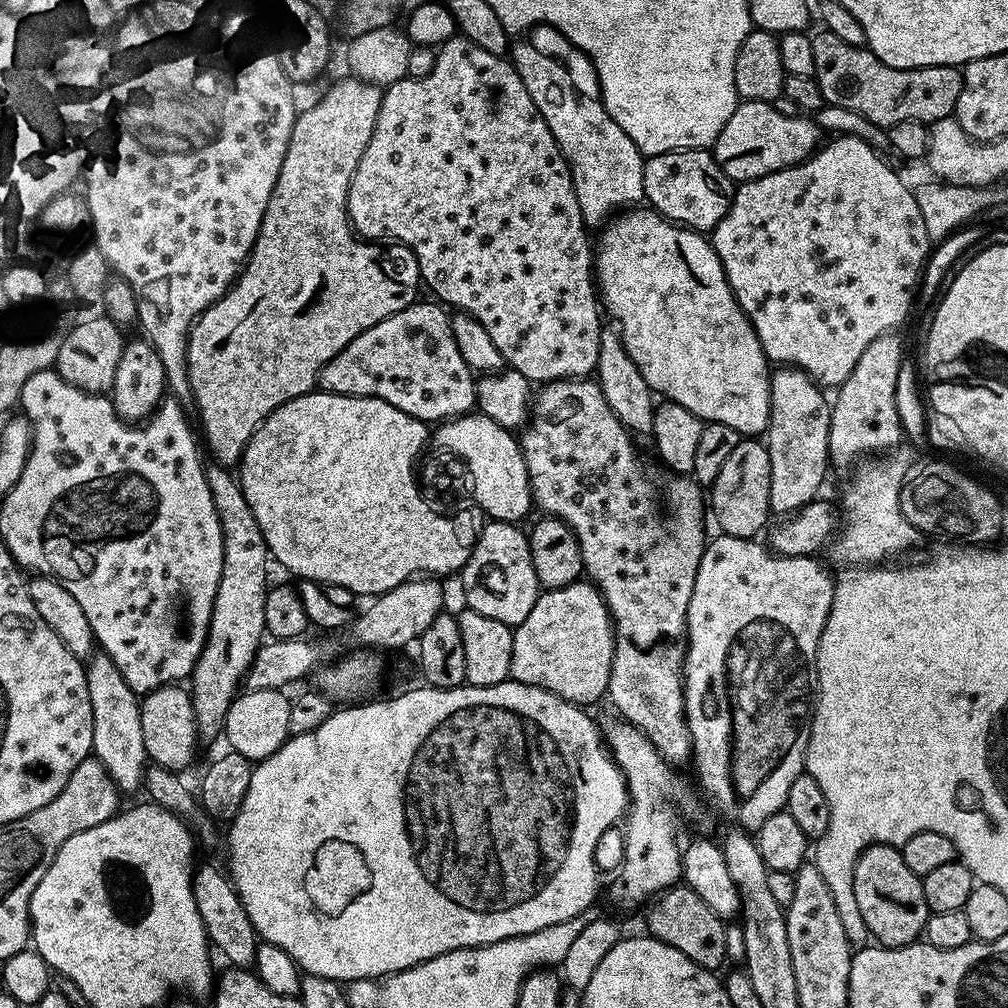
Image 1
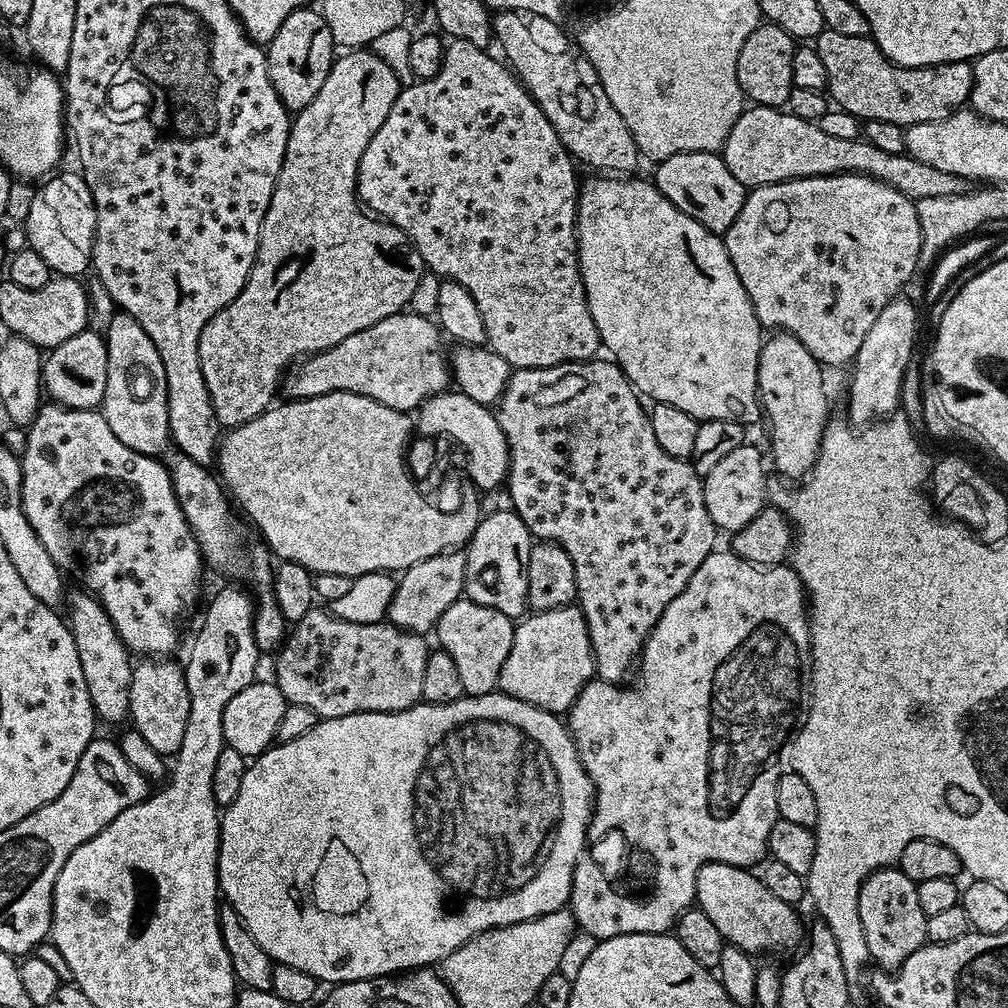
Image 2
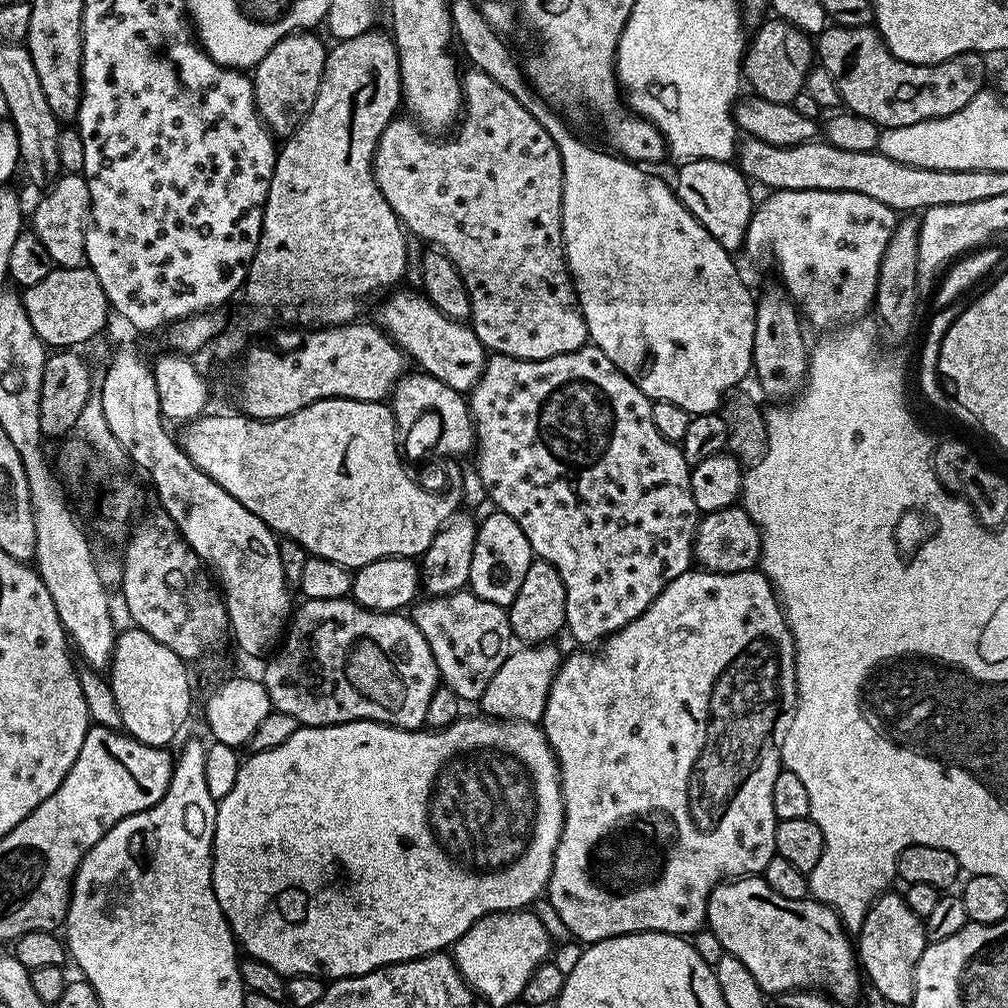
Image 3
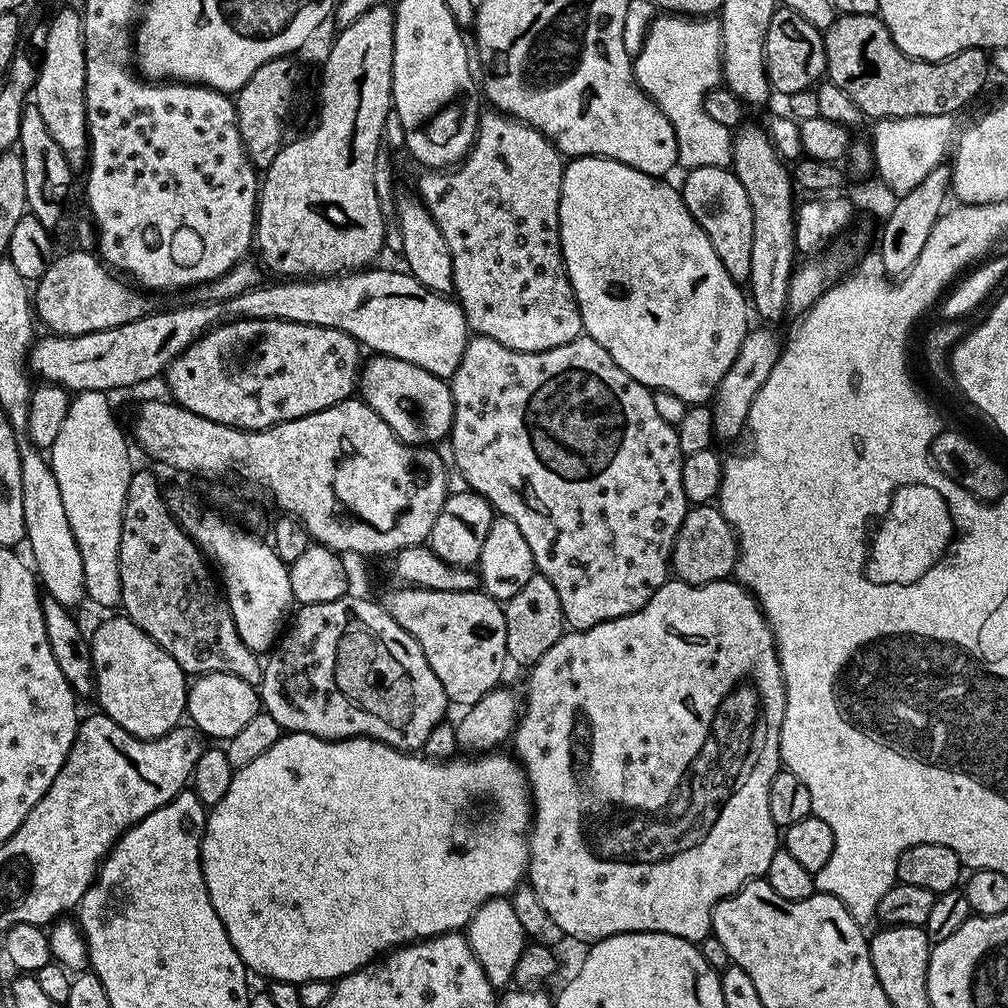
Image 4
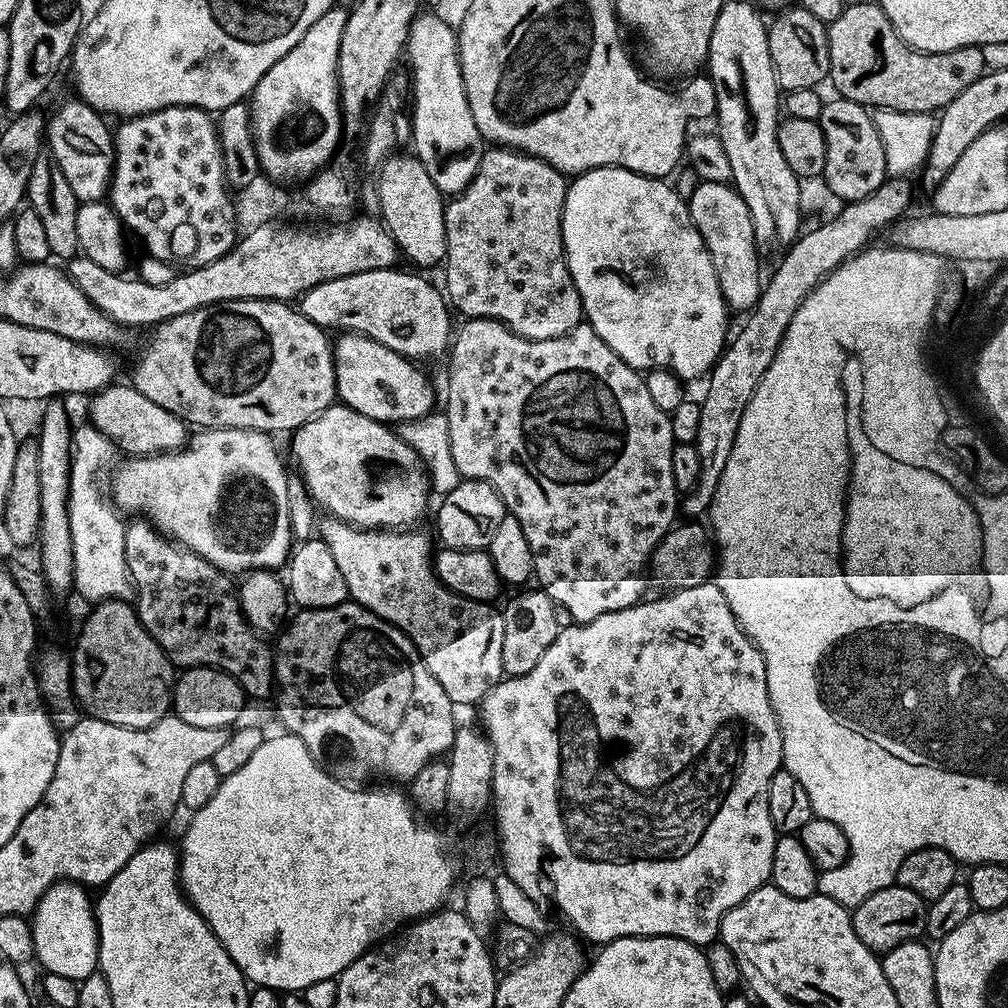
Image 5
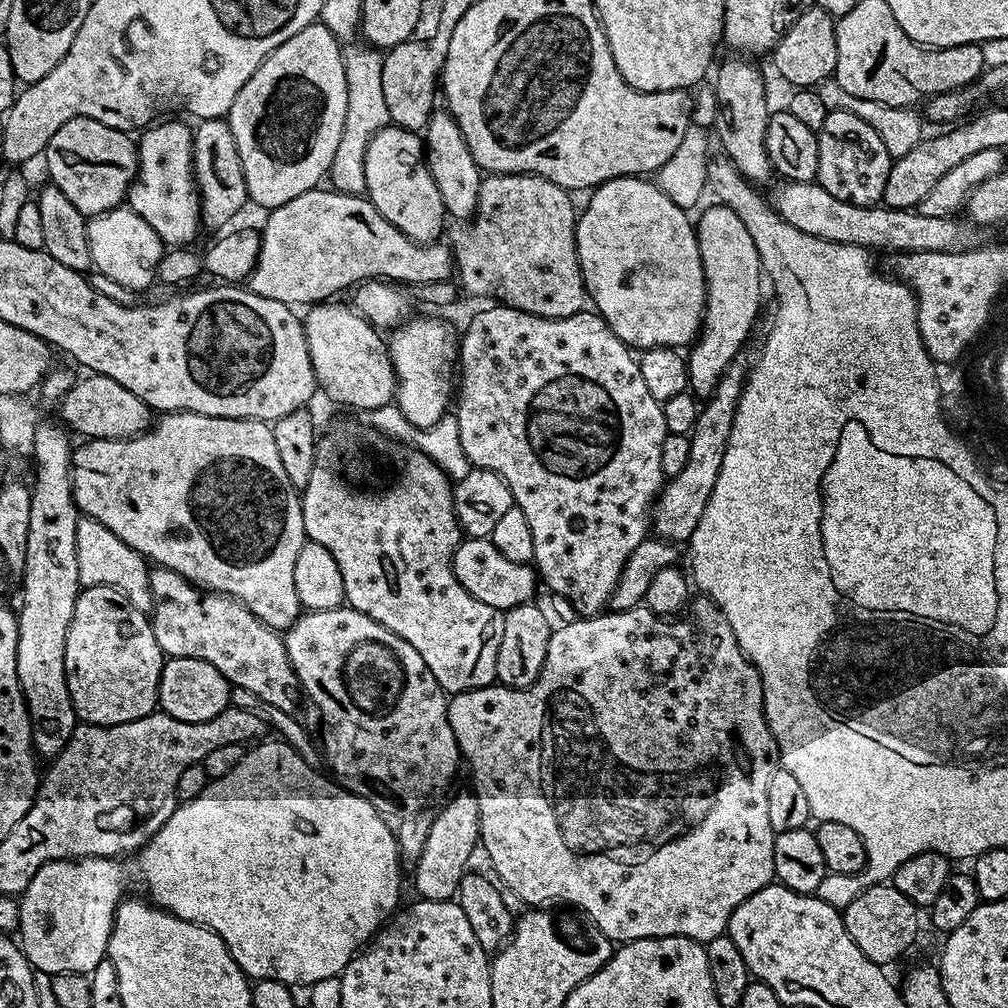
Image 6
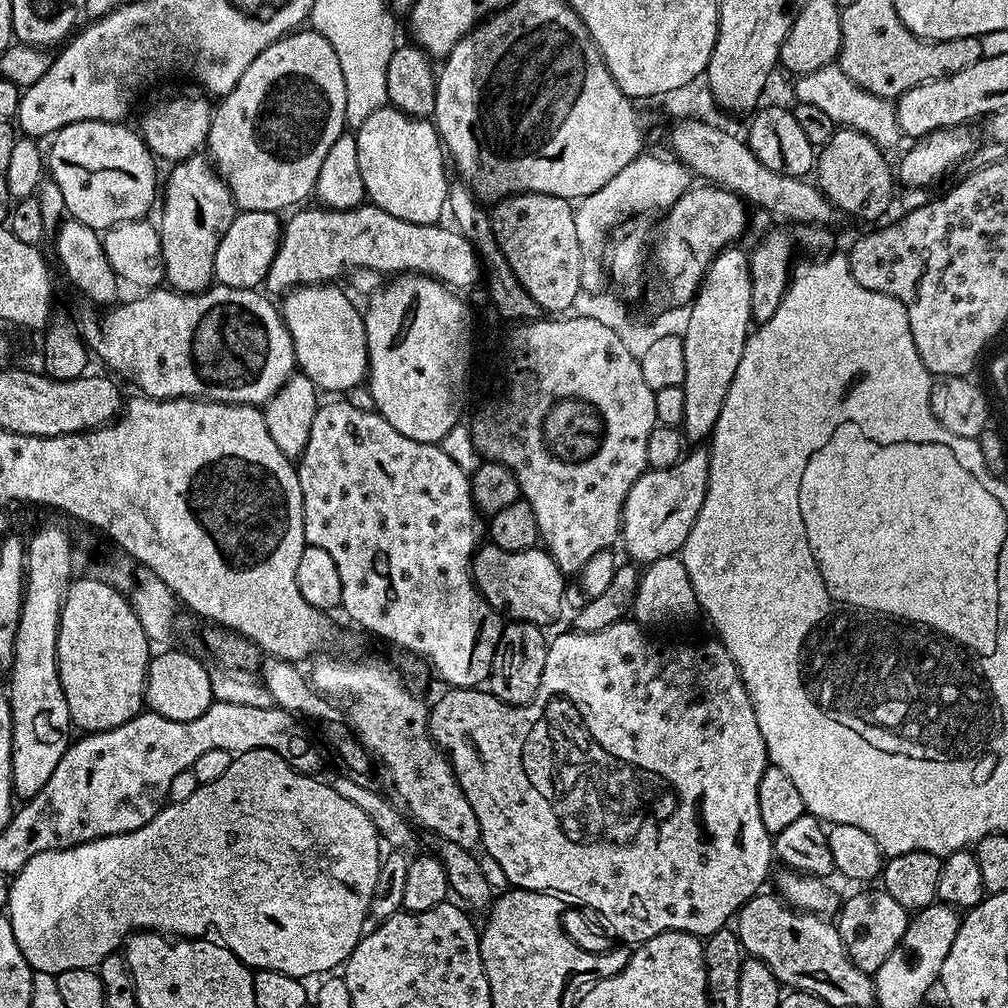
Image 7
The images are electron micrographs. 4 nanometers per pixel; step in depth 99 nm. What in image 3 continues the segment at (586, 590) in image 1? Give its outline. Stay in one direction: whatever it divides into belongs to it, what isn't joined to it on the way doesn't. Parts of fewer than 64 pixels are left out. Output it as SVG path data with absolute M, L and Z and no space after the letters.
M541 642L531 646L520 646L508 653L506 662L498 666L498 674L490 678L490 686L480 696L479 711L485 717L497 720L521 720L531 724L540 724L544 718L546 698L560 669L562 652L555 648L555 643Z

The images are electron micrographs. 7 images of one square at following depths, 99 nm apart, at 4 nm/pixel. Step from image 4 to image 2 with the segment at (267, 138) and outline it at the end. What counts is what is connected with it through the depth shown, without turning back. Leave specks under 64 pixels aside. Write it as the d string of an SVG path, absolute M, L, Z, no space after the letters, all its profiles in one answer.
M309 6L294 10L294 14L282 22L274 38L266 45L270 82L284 107L292 114L314 102L314 94L322 90L322 82L326 82L326 74L330 74L332 69L334 45L330 26L323 11L316 9L315 12L314 8Z

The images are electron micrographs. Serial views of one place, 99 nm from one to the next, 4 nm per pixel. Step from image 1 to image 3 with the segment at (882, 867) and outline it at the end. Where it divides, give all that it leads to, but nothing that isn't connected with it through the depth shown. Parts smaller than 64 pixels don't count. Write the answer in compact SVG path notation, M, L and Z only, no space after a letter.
M881 894L870 906L866 922L858 934L858 963L871 987L882 994L889 1006L911 1005L916 989L916 963L930 941L924 932L924 921L914 914L903 895Z

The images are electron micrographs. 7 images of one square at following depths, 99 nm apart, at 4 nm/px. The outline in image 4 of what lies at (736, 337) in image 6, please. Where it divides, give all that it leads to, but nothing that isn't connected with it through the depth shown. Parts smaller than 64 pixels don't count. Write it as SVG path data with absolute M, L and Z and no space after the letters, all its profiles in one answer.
M702 166L691 169L687 175L682 187L684 205L710 238L718 259L726 266L726 274L738 282L747 281L754 247L754 214L750 210L750 198L746 198L746 186L728 168Z

